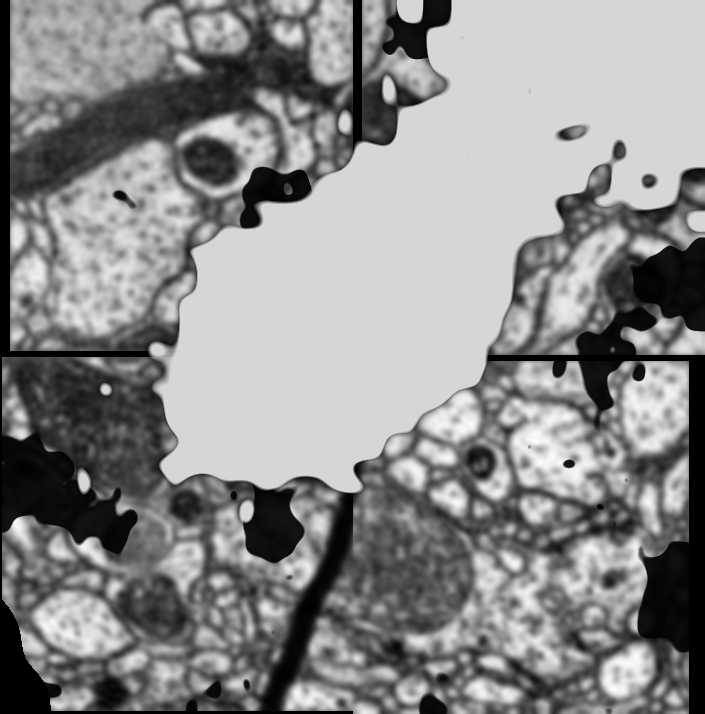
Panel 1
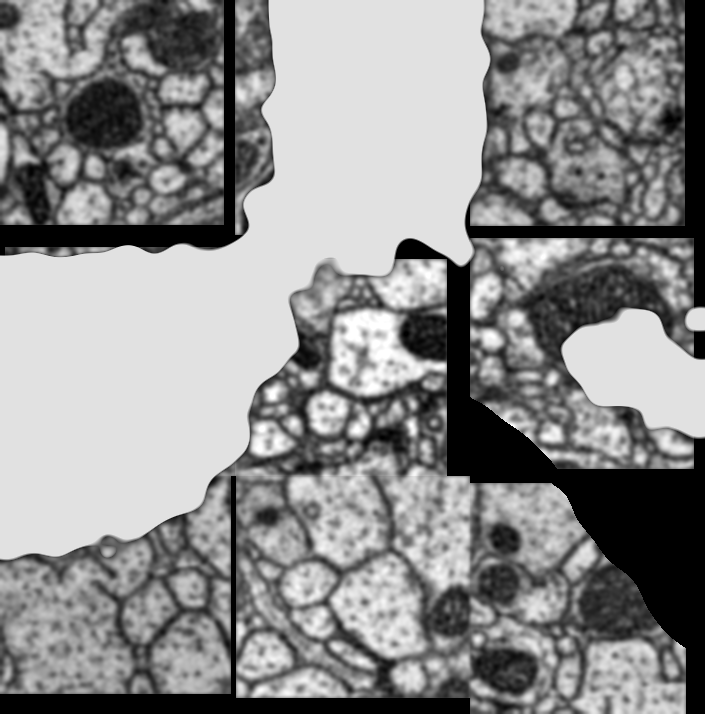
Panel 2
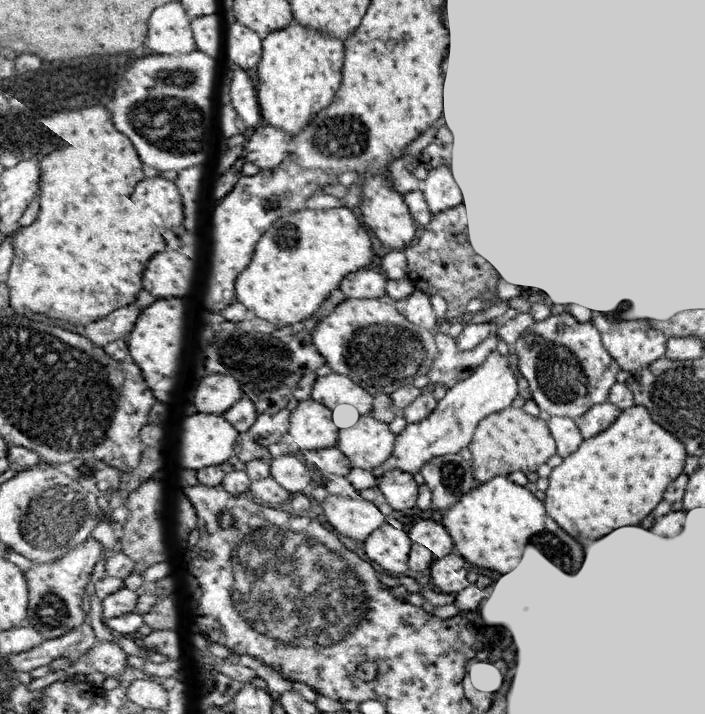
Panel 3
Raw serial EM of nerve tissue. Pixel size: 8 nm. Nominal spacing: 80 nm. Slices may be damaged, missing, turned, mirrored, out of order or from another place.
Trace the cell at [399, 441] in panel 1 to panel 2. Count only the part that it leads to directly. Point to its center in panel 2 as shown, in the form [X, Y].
[186, 126]

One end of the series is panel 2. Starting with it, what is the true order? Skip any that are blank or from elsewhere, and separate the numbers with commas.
2, 3, 1

